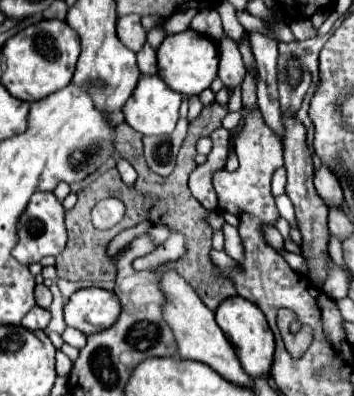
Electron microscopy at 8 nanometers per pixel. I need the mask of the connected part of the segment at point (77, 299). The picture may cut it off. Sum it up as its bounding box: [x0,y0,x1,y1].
[65,287,119,335]

